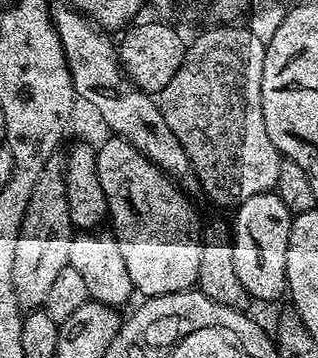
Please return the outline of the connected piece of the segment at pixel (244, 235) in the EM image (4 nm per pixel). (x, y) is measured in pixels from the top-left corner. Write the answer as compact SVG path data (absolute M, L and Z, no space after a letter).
M271 191L252 195L252 199L244 199L244 203L233 210L232 236L229 240L232 247L232 264L236 267L236 279L240 279L240 287L255 302L278 301L287 296L286 272L288 271L288 235L294 222L294 217L284 207L284 199Z

